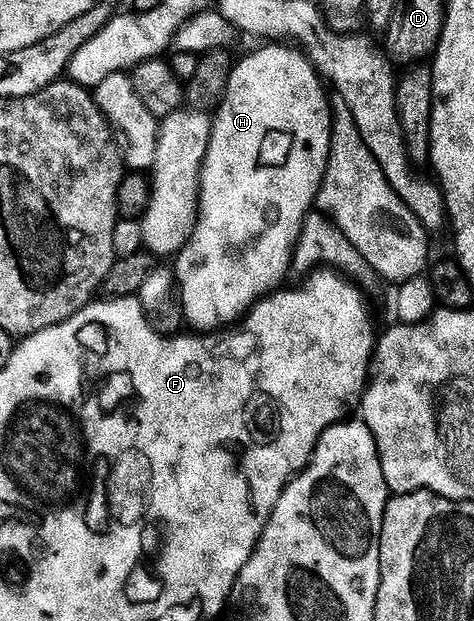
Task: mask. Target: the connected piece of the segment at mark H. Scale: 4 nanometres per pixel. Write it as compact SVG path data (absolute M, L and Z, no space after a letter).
M267 42L264 48L251 52L234 61L231 73L227 79L227 88L213 112L211 122L211 137L205 150L203 165L199 171L199 202L195 225L189 234L189 238L178 252L174 253L173 275L177 281L177 300L183 307L183 316L192 324L192 329L200 333L213 332L224 326L231 326L242 317L243 313L257 300L276 291L284 283L283 280L293 268L293 257L295 255L295 243L299 237L299 231L303 225L303 219L307 213L312 211L315 195L319 193L319 187L325 174L327 159L331 153L331 125L333 123L333 111L331 104L327 101L327 92L324 81L306 54L295 46L288 46L283 42Z

